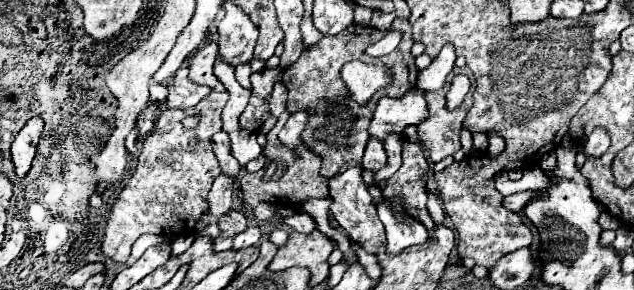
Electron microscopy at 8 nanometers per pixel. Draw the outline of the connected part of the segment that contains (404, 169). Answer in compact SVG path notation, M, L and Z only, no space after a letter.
M404 141L402 143L402 167L390 177L386 189L382 191L384 199L400 197L404 199L402 211L406 217L420 221L428 231L434 231L436 225L426 209L426 177L429 164L420 145Z

